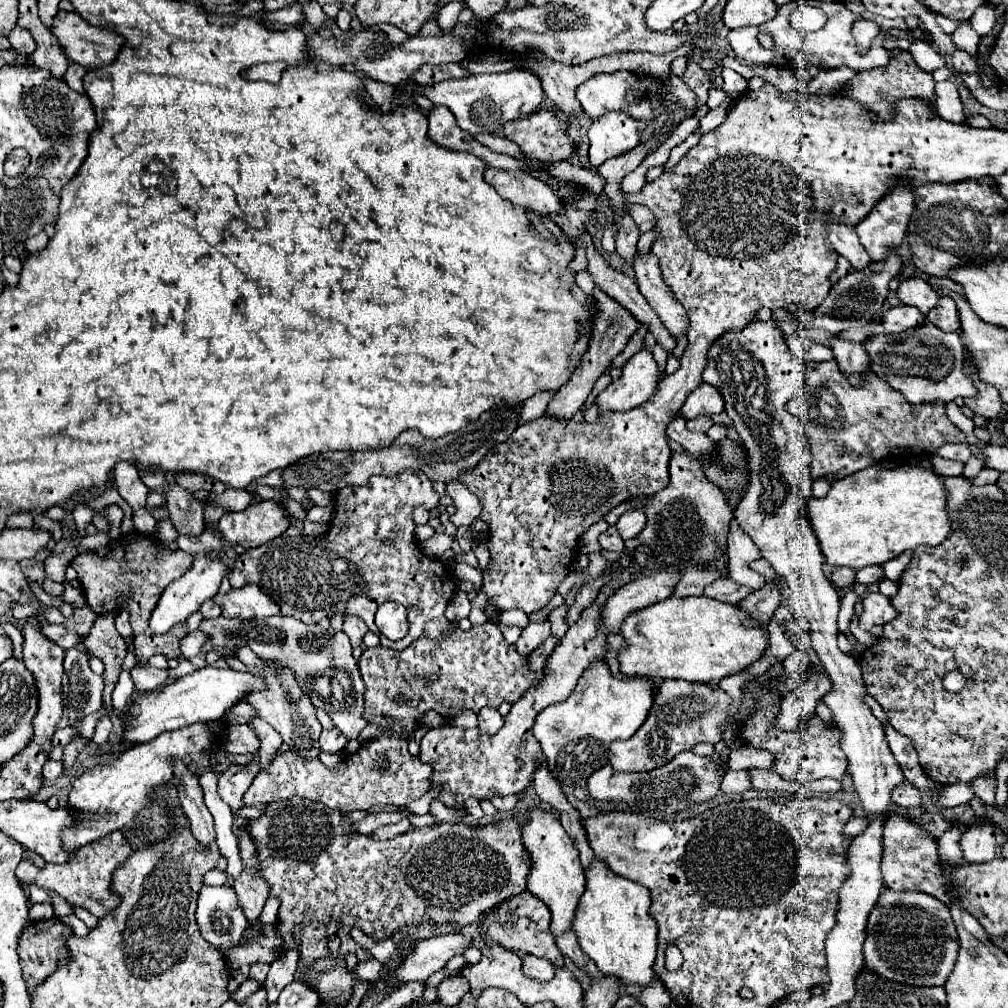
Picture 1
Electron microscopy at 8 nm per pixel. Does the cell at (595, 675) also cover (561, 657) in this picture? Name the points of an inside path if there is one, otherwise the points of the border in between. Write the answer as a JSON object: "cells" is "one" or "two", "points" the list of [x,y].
{"cells":"two","points":[[544,710],[555,703],[562,703],[565,699],[568,699],[573,689],[577,686],[581,675],[589,668],[589,665],[593,661],[606,658]]}

